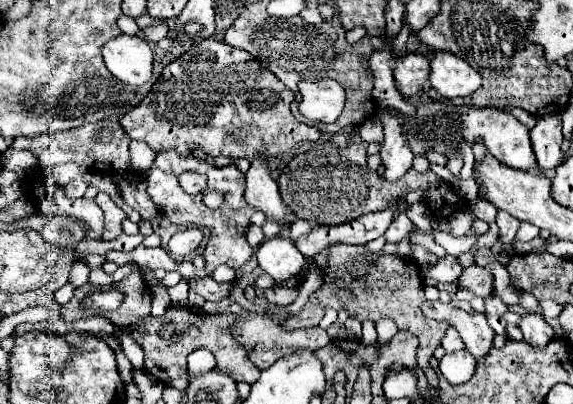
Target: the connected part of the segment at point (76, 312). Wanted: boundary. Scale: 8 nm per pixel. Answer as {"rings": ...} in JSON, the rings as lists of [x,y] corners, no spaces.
{"rings":[[[93,286],[77,288],[77,290],[75,290],[75,296],[73,296],[65,306],[61,306],[61,316],[63,316],[65,320],[81,318],[81,316],[85,314],[85,310],[81,308],[81,306],[83,306],[83,296],[87,296],[87,294],[91,294],[91,292],[95,292]]]}

